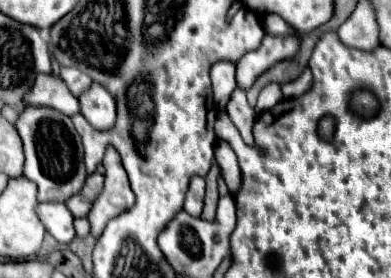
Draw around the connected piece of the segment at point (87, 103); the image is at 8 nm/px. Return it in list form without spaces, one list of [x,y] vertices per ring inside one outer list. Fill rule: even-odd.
[[[91,83],[89,91],[79,95],[81,115],[99,131],[107,131],[115,125],[115,99],[99,83]]]

